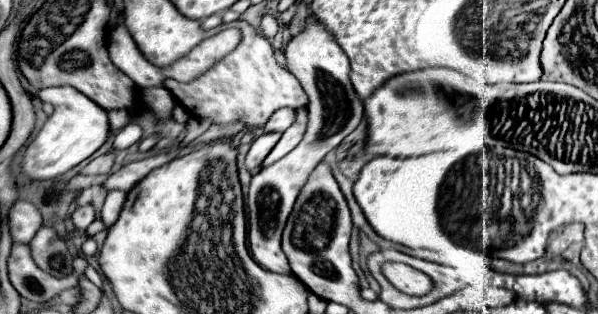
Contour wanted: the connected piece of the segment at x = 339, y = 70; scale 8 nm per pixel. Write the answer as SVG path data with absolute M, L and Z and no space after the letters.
M315 21L307 25L297 37L289 41L285 47L287 69L301 81L305 93L309 95L309 123L305 137L301 143L287 153L277 163L263 167L249 185L247 193L247 219L249 219L249 249L251 257L265 269L273 273L291 275L291 267L287 263L285 253L281 251L281 231L285 221L293 209L293 203L299 195L299 189L305 185L309 173L317 167L317 163L335 149L363 119L363 101L355 93L349 79L349 59L343 49L335 43L333 35Z

